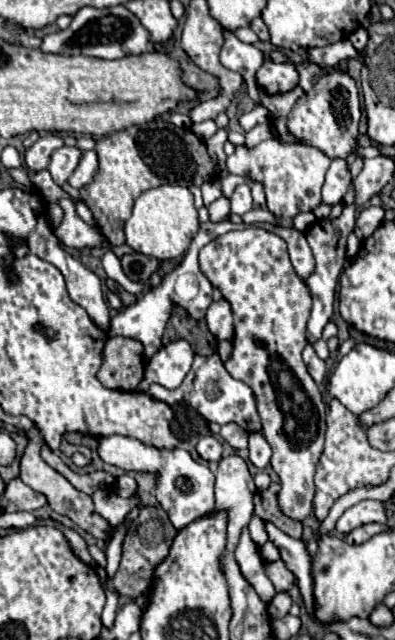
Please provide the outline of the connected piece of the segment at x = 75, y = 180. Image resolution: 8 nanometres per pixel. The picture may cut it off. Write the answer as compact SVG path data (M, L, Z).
M88 150L84 152L78 168L74 170L74 174L68 178L68 184L74 186L74 188L82 188L86 184L90 184L94 180L98 172L98 156L96 156L96 150Z

